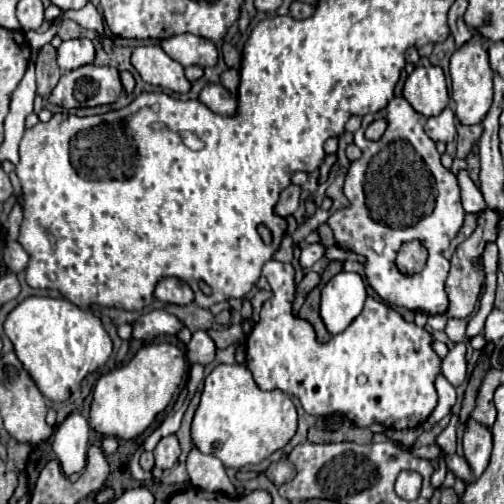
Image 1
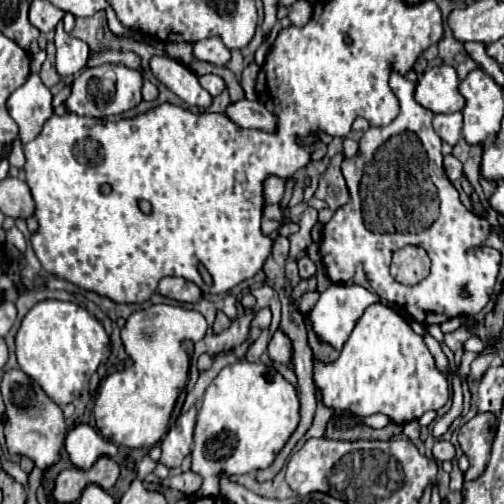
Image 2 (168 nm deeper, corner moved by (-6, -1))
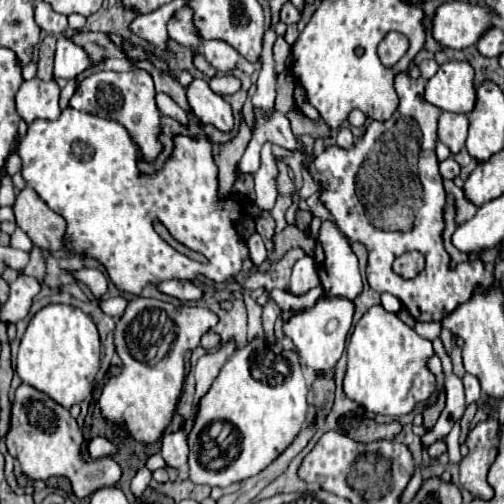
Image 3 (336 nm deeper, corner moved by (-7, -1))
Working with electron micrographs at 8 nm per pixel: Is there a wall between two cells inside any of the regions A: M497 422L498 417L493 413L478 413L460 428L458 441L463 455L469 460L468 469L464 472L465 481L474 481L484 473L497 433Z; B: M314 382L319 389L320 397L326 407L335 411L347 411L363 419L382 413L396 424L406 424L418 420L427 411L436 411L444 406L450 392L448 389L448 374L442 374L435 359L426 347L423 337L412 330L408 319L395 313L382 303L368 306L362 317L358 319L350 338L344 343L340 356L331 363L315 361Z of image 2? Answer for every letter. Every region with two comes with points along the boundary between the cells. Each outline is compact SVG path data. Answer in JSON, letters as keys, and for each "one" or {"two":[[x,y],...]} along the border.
{"A":"one","B":"one"}

